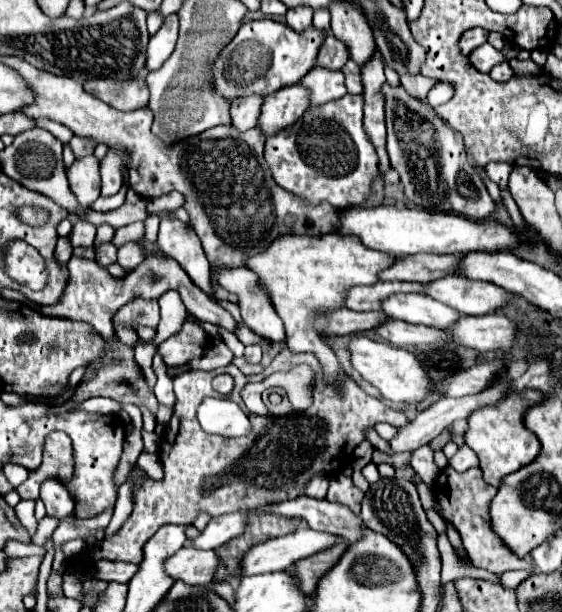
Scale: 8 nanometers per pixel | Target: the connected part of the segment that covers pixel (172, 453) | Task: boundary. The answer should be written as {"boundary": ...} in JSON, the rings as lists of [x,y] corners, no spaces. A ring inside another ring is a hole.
{"boundary":[[[284,351],[282,359],[280,359],[280,369],[284,367],[284,371],[286,371],[286,369],[300,365],[300,363],[308,363],[316,371],[316,395],[314,395],[312,407],[304,413],[292,413],[292,415],[284,415],[284,417],[260,417],[260,415],[250,413],[248,417],[250,417],[252,431],[246,437],[210,435],[210,433],[202,431],[202,427],[196,419],[198,405],[206,397],[216,397],[216,391],[212,389],[210,381],[220,373],[230,373],[234,377],[236,389],[230,397],[240,399],[240,393],[248,383],[248,377],[244,377],[236,365],[226,365],[226,367],[220,367],[220,369],[214,369],[214,371],[188,371],[188,373],[176,377],[174,379],[174,395],[176,395],[174,413],[172,413],[170,423],[164,427],[164,435],[162,435],[162,441],[160,441],[160,463],[162,463],[162,469],[164,469],[164,479],[154,481],[150,477],[144,477],[142,483],[134,487],[134,509],[132,509],[130,517],[124,521],[124,525],[114,535],[108,535],[102,541],[98,541],[94,547],[88,547],[84,553],[78,556],[78,561],[95,563],[100,559],[108,559],[108,561],[128,561],[128,563],[138,565],[144,559],[146,541],[162,525],[166,525],[166,523],[192,525],[200,511],[208,513],[210,517],[218,517],[218,515],[232,513],[232,511],[250,511],[250,509],[256,509],[256,507],[262,507],[262,505],[280,503],[280,501],[286,501],[286,499],[300,497],[304,487],[308,485],[308,481],[314,475],[328,475],[330,477],[330,475],[338,473],[346,463],[350,463],[354,459],[354,449],[366,439],[364,433],[374,423],[386,421],[386,423],[390,423],[398,429],[408,425],[408,417],[402,411],[396,411],[396,409],[388,407],[382,399],[364,393],[358,387],[358,383],[346,373],[338,375],[338,377],[346,377],[344,397],[338,397],[336,389],[326,381],[324,369],[322,369],[322,365],[320,365],[320,361],[316,359],[314,353],[296,353],[294,359],[292,359],[292,355],[288,351]]]}

